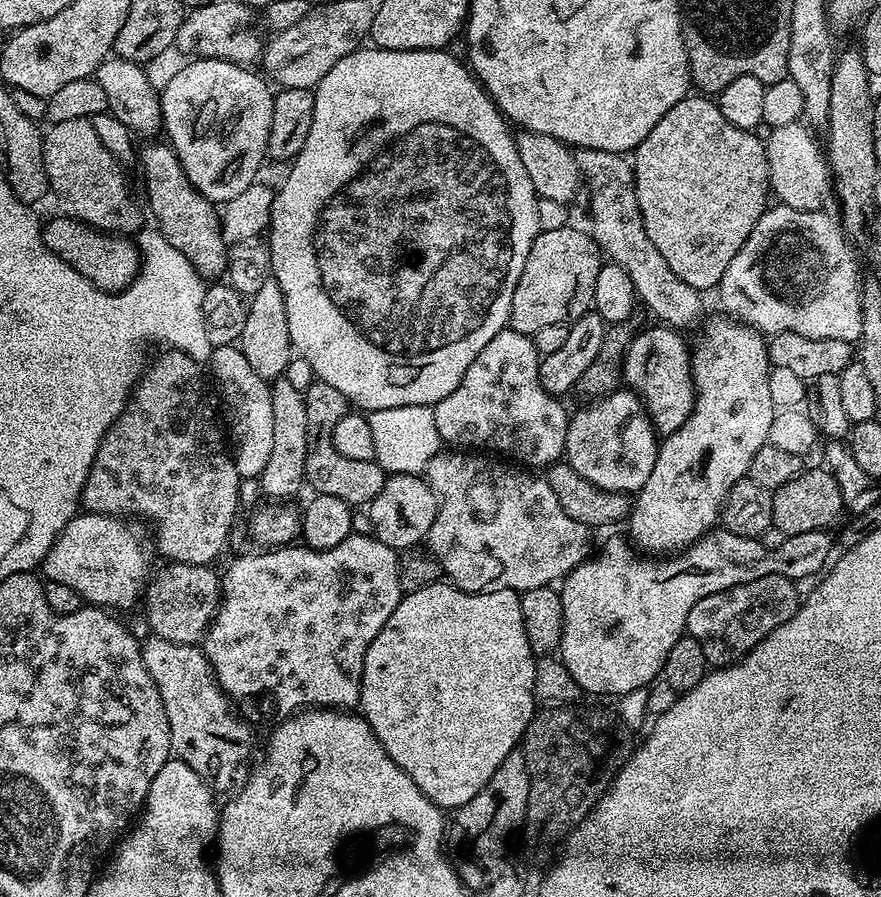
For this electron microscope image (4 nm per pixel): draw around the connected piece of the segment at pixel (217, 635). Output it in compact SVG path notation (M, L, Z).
M350 535L346 542L338 542L330 550L314 550L307 546L281 546L271 550L256 550L253 556L240 556L225 572L220 585L220 609L216 612L211 626L205 632L202 651L212 667L212 675L233 701L253 700L264 712L273 712L276 718L295 716L305 709L352 710L359 705L362 686L362 666L366 662L366 650L378 630L386 626L386 618L394 614L402 595L400 590L400 558L397 549L386 546L375 535Z

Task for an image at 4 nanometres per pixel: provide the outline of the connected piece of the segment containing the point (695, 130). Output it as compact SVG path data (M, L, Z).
M700 94L685 96L662 117L658 122L658 126L654 126L654 130L650 130L650 134L646 134L644 141L634 149L636 193L638 194L638 206L642 214L642 222L646 226L646 234L650 234L650 242L654 242L658 254L662 254L662 258L666 258L670 270L674 270L674 274L678 274L678 278L682 278L682 282L686 282L686 286L694 286L697 290L705 290L704 288L715 289L719 285L722 274L726 274L726 266L730 266L734 254L738 254L738 250L742 250L742 246L746 242L746 238L750 238L758 218L770 204L770 201L768 201L768 196L770 200L768 149L765 141L761 137L759 140L755 131L739 128L731 124L728 121L725 109L723 107L720 109L718 105L711 104L708 100L711 99Z

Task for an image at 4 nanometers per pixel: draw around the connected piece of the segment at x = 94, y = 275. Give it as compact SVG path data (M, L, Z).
M59 214L49 224L43 225L44 241L54 254L62 258L82 278L86 278L103 292L120 292L138 275L142 253L131 239L111 232L97 232L81 220L68 214Z

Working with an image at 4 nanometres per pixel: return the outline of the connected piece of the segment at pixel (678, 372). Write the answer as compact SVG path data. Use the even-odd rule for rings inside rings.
M656 326L660 328L648 328L637 331L637 334L628 344L628 351L624 354L624 371L622 380L631 391L639 394L648 410L648 416L652 423L656 425L657 433L661 437L669 436L672 432L677 432L690 418L692 407L696 401L696 387L692 381L692 359L690 357L689 345L684 345L684 340L679 331L667 326Z

